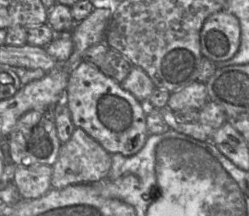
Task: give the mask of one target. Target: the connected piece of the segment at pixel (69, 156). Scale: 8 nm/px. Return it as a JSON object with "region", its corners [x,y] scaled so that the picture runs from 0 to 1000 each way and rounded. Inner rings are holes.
{"region":[[[301,588],[281,644],[245,667],[229,741],[209,764],[205,861],[221,875],[253,875],[277,856],[398,838],[438,801],[446,764],[446,713],[333,597]]]}

